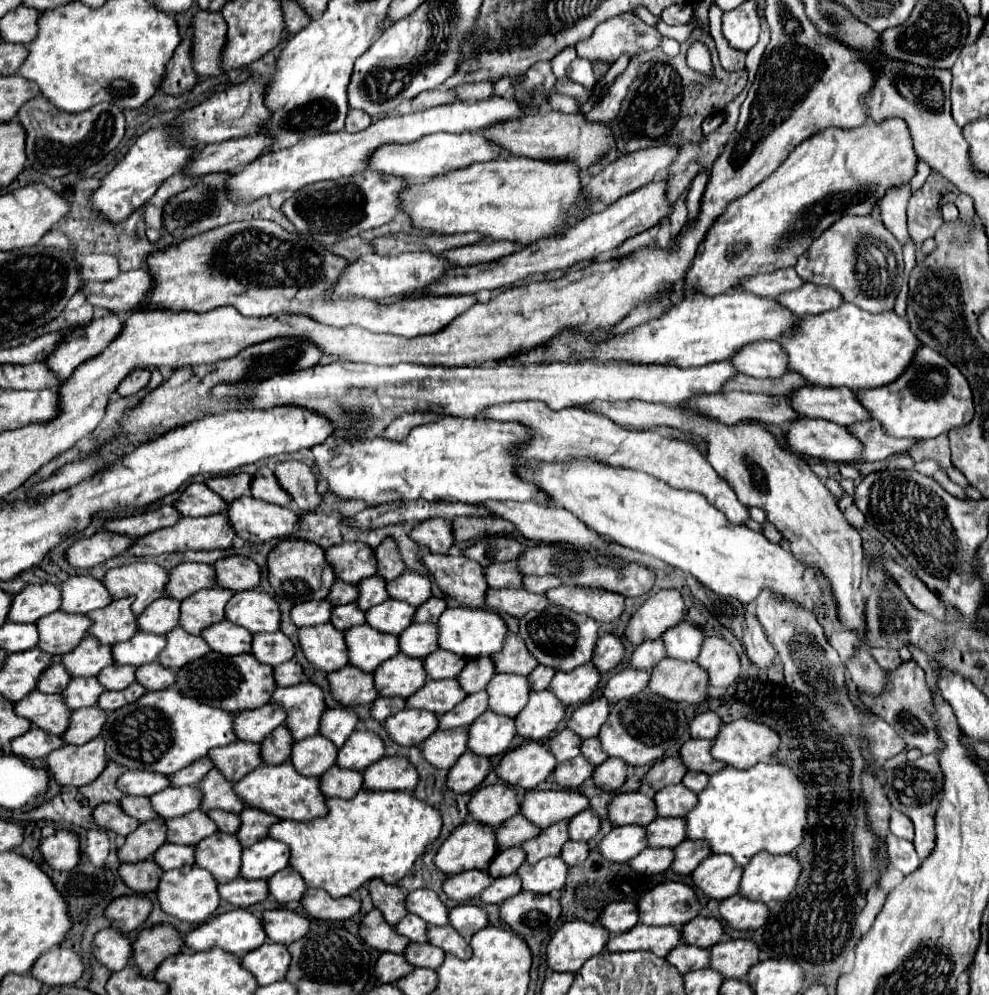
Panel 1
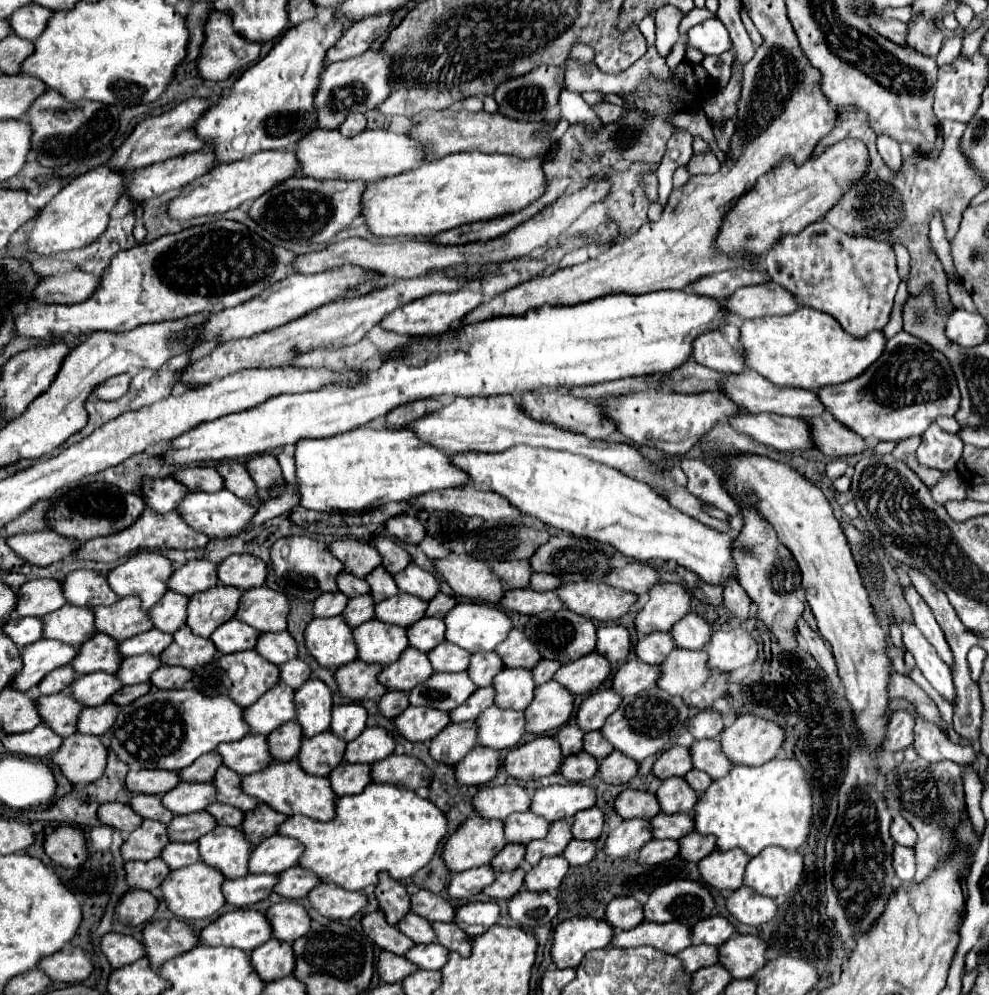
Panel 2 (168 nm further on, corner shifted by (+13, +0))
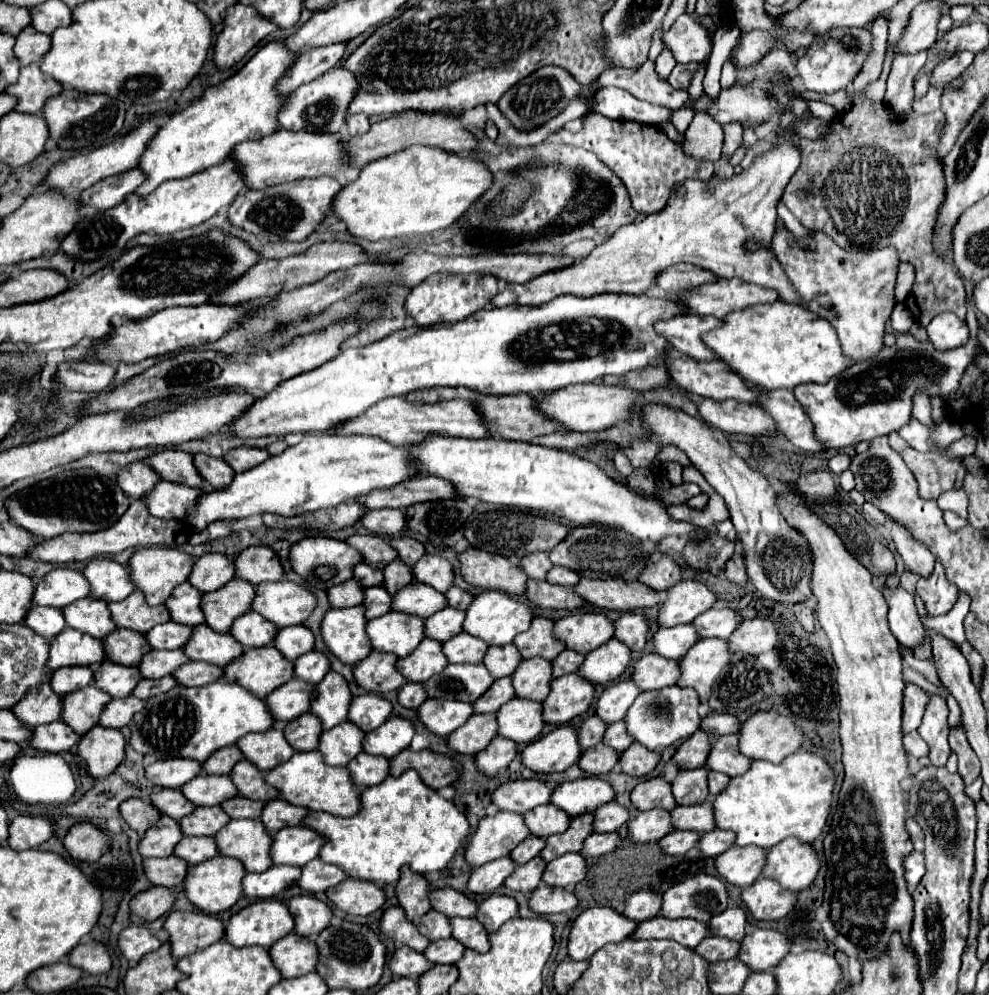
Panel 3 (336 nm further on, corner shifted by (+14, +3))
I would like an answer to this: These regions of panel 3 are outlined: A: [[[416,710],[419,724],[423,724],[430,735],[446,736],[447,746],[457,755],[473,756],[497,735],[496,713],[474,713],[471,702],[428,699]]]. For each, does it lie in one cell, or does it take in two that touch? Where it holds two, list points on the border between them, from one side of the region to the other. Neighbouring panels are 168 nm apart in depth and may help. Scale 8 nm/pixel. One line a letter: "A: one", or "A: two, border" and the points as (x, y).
A: two, border (473, 712), (462, 724), (446, 736)

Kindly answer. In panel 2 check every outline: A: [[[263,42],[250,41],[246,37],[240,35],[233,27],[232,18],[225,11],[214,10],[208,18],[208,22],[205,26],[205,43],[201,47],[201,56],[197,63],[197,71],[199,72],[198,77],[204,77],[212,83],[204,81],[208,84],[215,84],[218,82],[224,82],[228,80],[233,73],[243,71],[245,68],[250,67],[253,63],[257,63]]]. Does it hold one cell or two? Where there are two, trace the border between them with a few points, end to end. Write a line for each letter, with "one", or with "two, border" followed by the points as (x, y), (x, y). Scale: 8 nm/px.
A: one

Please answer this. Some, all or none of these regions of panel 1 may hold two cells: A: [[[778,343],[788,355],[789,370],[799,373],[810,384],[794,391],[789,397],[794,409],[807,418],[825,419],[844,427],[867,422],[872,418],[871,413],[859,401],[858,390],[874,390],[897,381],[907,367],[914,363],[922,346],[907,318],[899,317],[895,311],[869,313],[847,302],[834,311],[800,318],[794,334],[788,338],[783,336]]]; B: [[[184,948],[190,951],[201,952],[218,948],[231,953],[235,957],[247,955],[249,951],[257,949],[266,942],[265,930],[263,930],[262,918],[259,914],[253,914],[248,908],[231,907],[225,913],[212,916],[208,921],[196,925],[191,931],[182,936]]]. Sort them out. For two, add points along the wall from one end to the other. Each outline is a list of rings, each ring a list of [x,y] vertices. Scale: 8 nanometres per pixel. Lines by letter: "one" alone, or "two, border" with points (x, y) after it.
A: two, border (810, 385), (847, 386), (857, 391)
B: one

